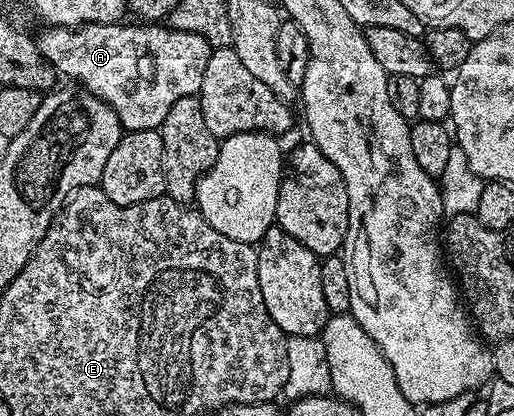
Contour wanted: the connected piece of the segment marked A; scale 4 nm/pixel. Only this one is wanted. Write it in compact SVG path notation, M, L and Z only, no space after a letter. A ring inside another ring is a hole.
M94 22L88 26L47 26L37 34L39 51L49 60L52 71L72 78L90 94L95 94L115 112L121 120L124 131L159 130L165 116L169 116L169 108L182 98L194 98L201 88L201 80L205 80L205 64L209 64L212 46L205 36L197 36L197 32L181 32L169 24L135 24L139 26L123 26L118 22Z

